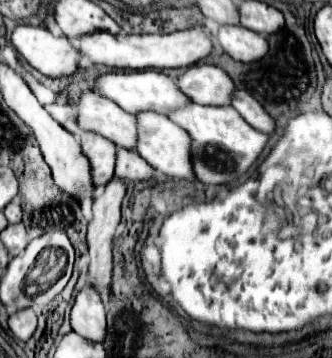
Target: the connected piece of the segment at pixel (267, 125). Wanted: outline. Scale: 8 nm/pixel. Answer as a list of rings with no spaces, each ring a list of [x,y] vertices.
[[[235,90],[231,96],[231,106],[241,114],[241,118],[245,118],[245,122],[249,122],[255,130],[271,134],[275,128],[273,118],[263,110],[263,106],[251,96],[245,94],[245,90]]]

